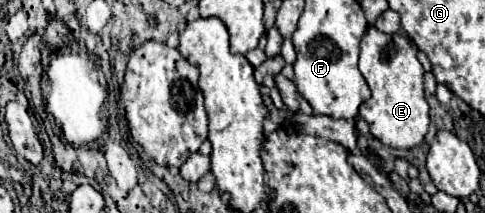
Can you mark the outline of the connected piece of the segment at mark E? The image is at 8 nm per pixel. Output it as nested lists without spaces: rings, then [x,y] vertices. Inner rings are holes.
[[[368,27],[360,43],[360,71],[372,91],[372,97],[360,105],[360,117],[370,125],[370,133],[394,149],[420,145],[428,133],[430,107],[424,97],[424,69],[408,39],[402,33],[386,35]]]

